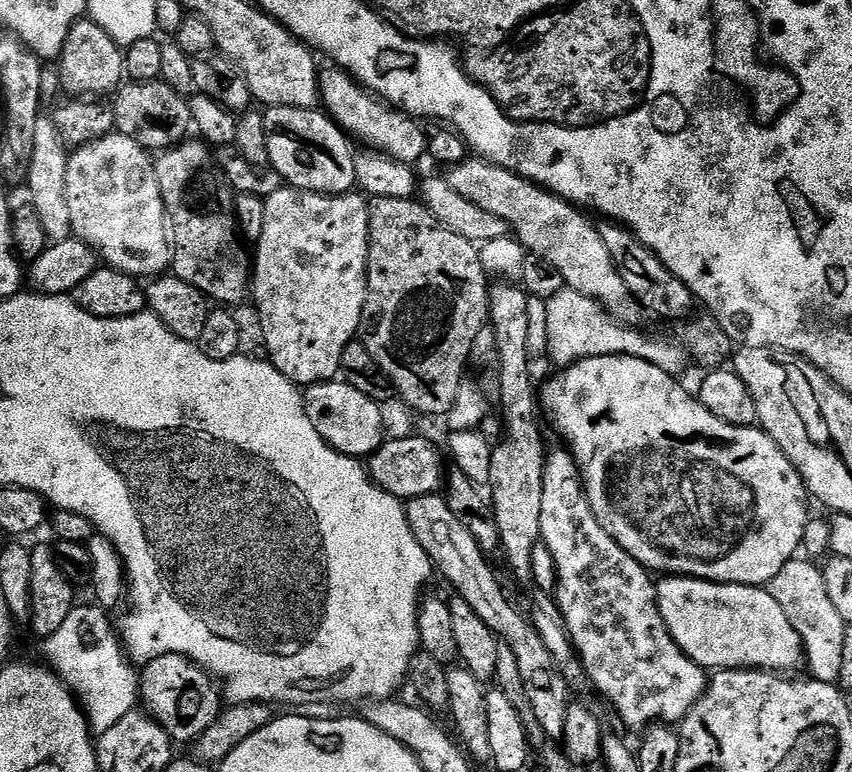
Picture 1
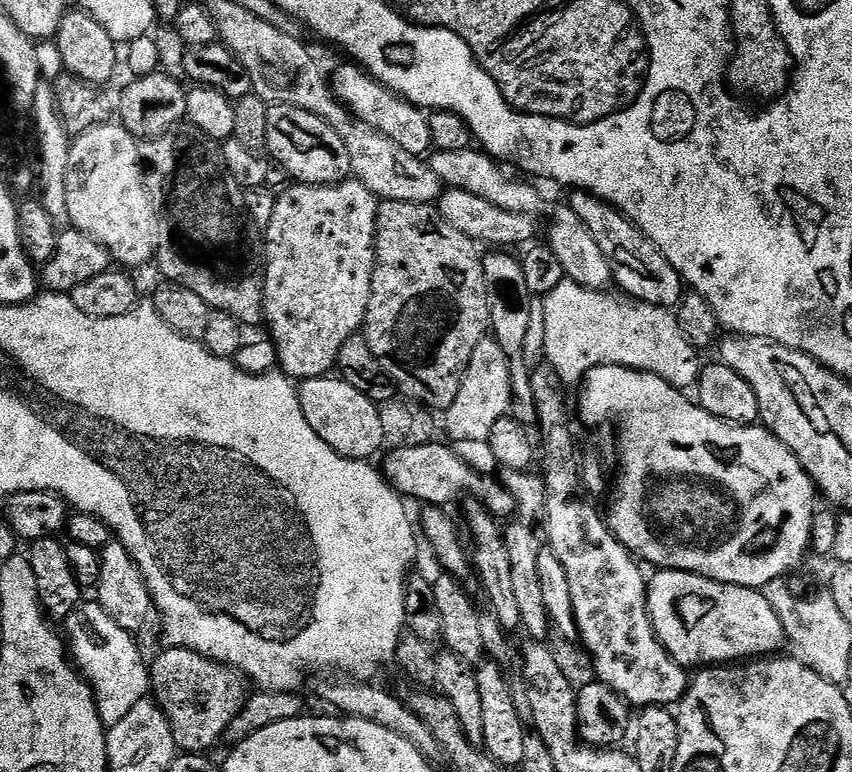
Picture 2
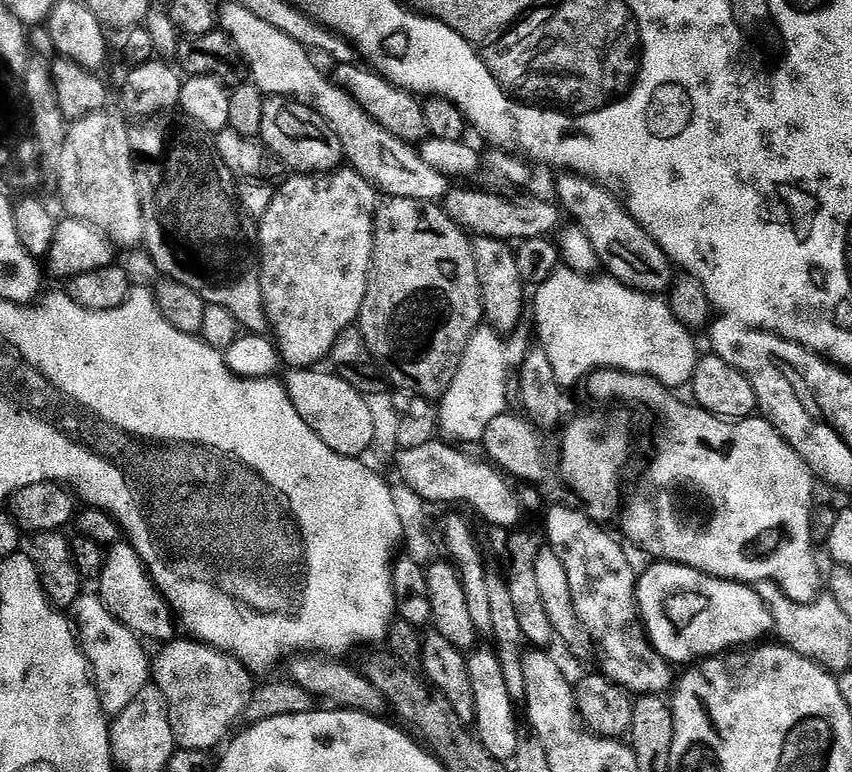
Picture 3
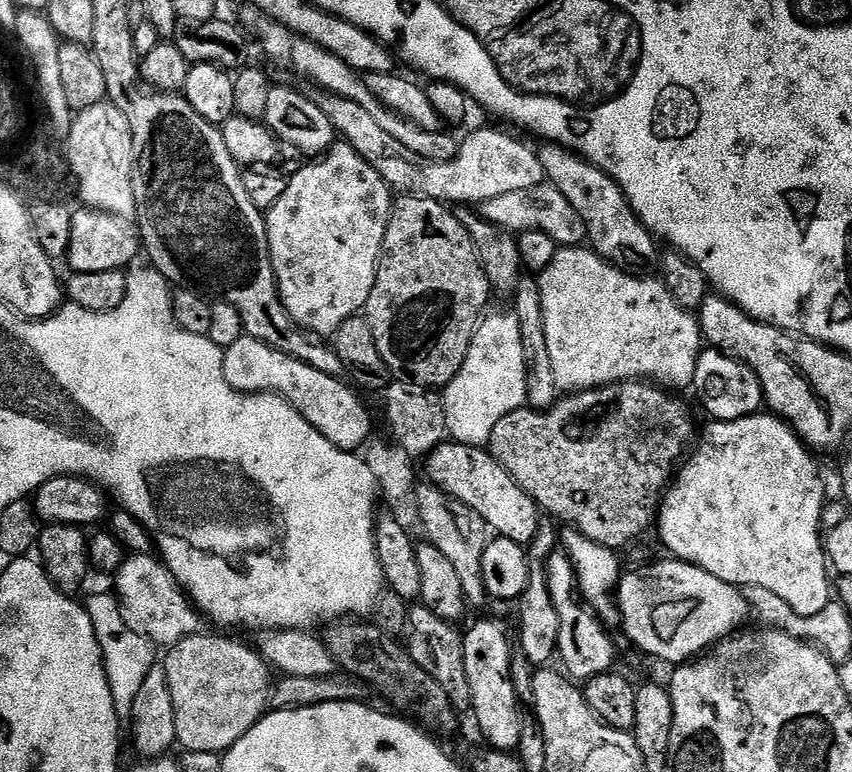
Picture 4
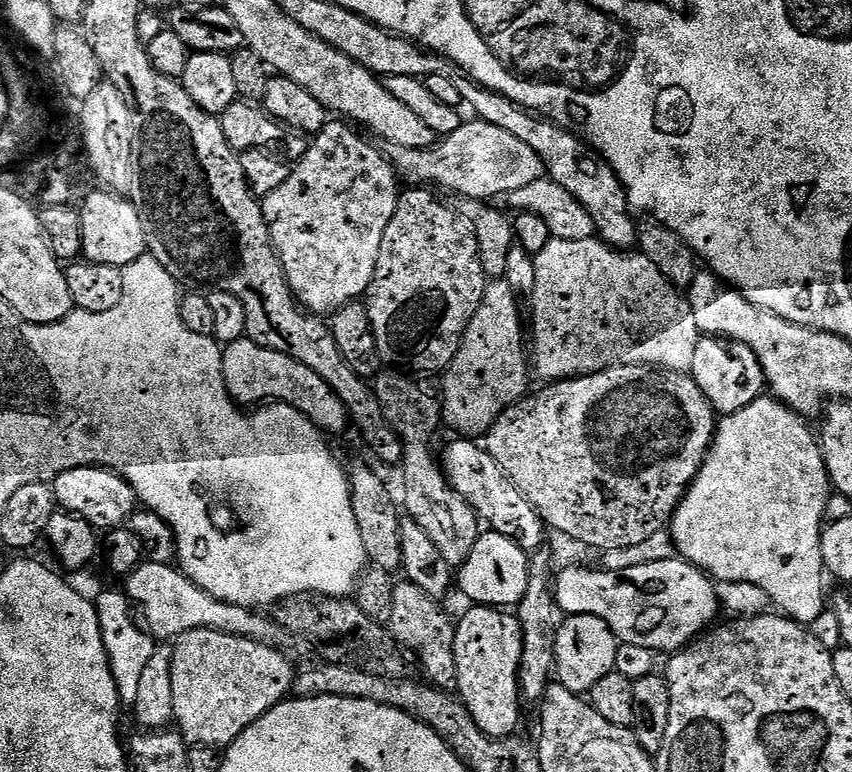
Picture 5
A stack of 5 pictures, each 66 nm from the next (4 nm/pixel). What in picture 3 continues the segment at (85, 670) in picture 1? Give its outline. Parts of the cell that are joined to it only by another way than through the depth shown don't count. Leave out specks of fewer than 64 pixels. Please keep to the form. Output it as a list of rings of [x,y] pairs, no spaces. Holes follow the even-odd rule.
[[[81,594],[72,603],[70,612],[78,625],[80,643],[92,666],[92,679],[96,682],[104,711],[109,717],[115,718],[150,683],[150,652],[148,656],[144,649],[145,641],[115,617],[99,595],[88,595]]]

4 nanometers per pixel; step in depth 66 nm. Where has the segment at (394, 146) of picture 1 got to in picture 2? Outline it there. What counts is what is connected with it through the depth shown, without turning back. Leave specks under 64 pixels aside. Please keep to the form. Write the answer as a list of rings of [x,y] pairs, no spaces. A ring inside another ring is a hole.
[[[351,67],[344,68],[341,72],[331,73],[332,93],[343,102],[345,108],[353,116],[366,122],[366,126],[370,126],[374,130],[378,130],[378,134],[386,134],[386,138],[398,142],[398,146],[402,146],[402,150],[406,150],[406,154],[423,157],[432,148],[428,112],[416,104],[411,104],[408,100],[403,100],[402,97],[379,84],[373,76],[369,76],[359,67]]]

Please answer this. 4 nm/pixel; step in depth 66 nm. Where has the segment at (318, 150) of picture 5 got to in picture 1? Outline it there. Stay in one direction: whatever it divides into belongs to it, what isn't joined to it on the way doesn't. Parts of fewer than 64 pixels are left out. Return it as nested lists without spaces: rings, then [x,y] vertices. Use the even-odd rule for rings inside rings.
[[[287,186],[263,197],[263,201],[266,218],[255,241],[250,292],[254,300],[256,296],[266,359],[294,386],[335,381],[342,350],[357,339],[368,293],[369,201],[356,190],[342,196],[323,196]]]

